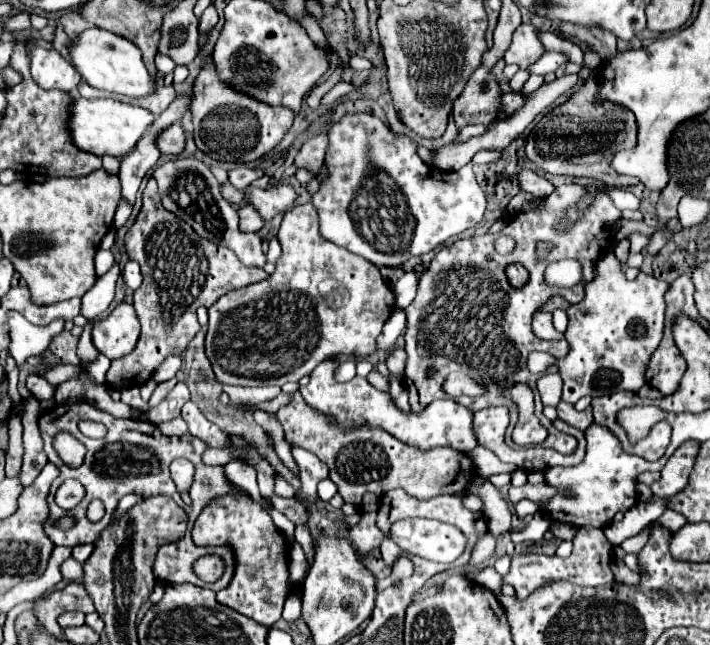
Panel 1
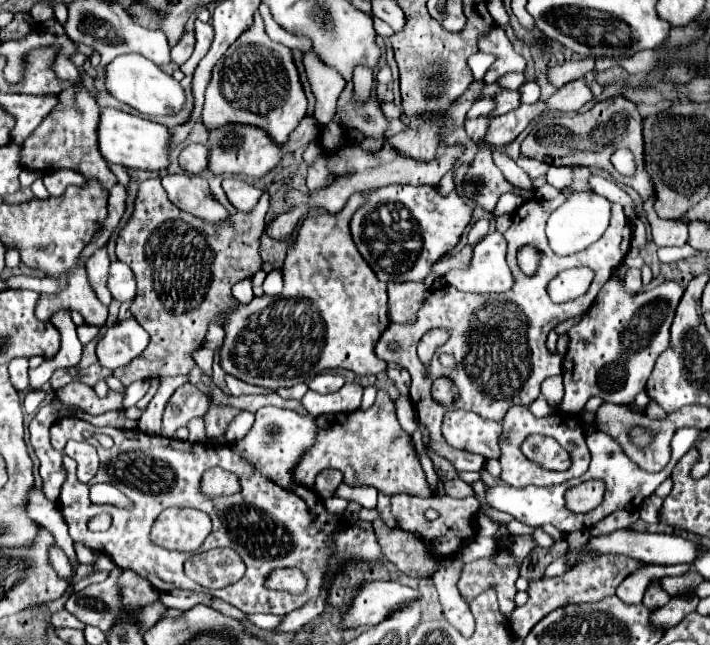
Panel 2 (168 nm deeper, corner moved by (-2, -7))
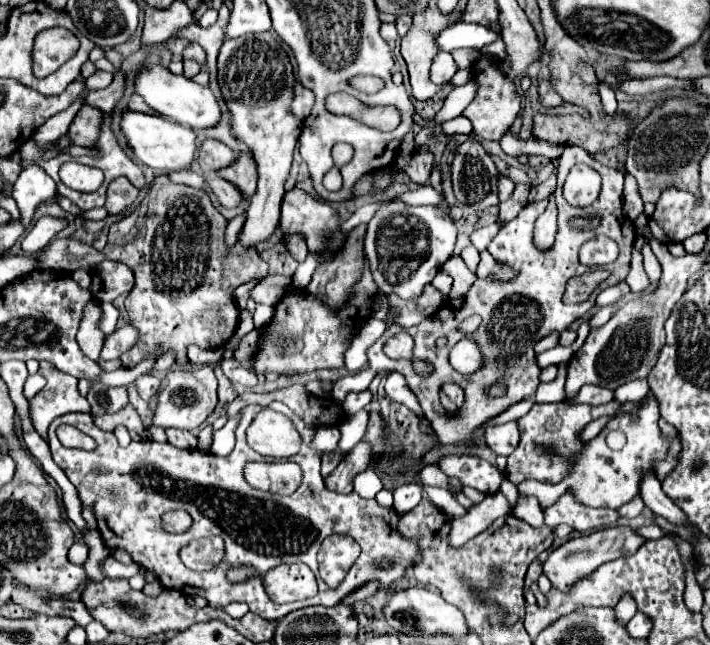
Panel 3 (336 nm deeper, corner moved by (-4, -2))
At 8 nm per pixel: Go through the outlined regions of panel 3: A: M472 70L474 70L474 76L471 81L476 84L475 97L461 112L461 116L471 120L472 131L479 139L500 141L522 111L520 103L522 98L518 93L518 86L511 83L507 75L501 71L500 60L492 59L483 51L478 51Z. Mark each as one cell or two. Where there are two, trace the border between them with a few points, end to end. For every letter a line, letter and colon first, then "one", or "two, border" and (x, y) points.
A: one

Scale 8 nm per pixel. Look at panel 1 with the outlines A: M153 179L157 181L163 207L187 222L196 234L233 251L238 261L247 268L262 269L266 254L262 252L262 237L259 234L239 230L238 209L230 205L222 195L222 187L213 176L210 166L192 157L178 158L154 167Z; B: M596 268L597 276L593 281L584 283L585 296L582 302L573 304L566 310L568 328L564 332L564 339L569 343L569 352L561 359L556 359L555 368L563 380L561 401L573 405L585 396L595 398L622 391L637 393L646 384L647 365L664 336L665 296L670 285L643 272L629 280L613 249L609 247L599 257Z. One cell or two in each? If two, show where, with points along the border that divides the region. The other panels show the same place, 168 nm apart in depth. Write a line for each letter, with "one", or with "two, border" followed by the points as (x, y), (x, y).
A: one
B: one

